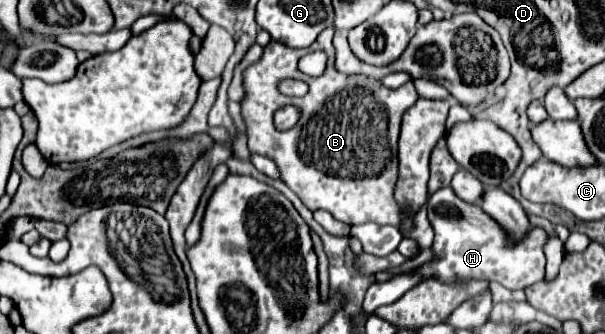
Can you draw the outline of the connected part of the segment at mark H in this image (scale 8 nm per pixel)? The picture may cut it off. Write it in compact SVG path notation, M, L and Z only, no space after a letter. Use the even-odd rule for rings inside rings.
M441 188L435 194L429 196L427 204L441 204L441 208L447 208L447 222L433 222L435 230L435 242L433 242L433 260L425 262L411 274L399 274L385 282L373 282L365 294L363 300L363 312L371 314L383 304L393 304L399 300L407 290L417 286L421 280L435 278L443 284L463 284L469 280L489 280L499 282L501 286L509 290L523 290L539 278L545 276L545 244L549 242L549 234L543 228L531 228L525 238L511 240L511 234L495 222L489 214L485 214L477 204L463 202L453 194L453 190ZM457 216L461 216L461 232L457 224ZM445 234L447 240L441 240L439 236Z

